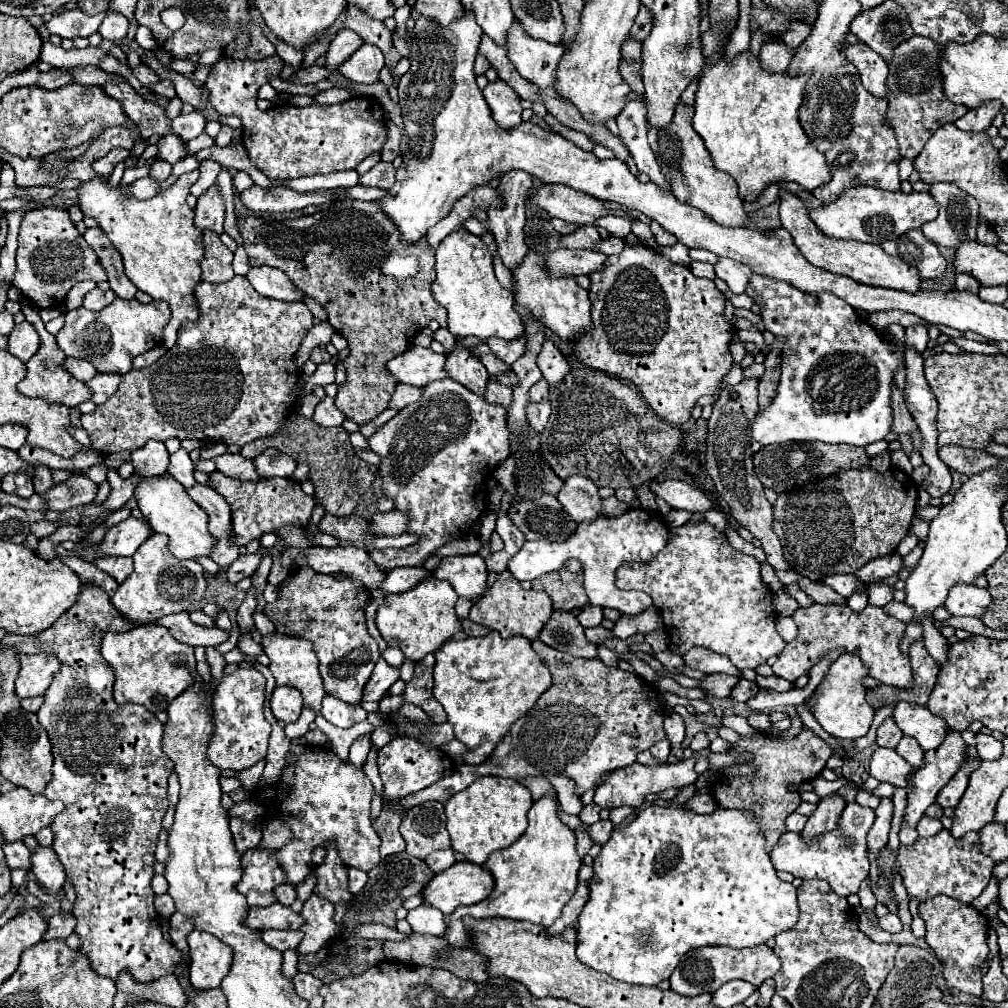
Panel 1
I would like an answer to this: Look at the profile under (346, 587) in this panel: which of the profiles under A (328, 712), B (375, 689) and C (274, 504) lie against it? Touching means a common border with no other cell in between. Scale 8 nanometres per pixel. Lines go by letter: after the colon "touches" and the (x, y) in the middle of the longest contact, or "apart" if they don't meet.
A: touches (342, 699)
B: touches (369, 678)
C: apart

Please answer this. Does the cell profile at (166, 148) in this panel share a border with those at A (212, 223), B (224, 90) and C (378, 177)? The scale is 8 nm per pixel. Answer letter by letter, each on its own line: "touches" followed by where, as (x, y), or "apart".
A: apart
B: apart
C: apart

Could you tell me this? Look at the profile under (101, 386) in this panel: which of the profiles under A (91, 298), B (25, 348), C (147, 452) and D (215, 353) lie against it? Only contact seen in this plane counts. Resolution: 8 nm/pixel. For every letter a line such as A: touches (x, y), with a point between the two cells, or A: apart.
A: apart
B: apart
C: apart
D: touches (114, 393)

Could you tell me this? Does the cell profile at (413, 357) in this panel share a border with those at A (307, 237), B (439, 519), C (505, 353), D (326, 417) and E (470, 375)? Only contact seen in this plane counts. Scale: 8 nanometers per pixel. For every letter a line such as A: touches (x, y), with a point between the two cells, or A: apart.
A: touches (391, 359)
B: touches (434, 381)
C: apart
D: apart
E: touches (445, 367)

